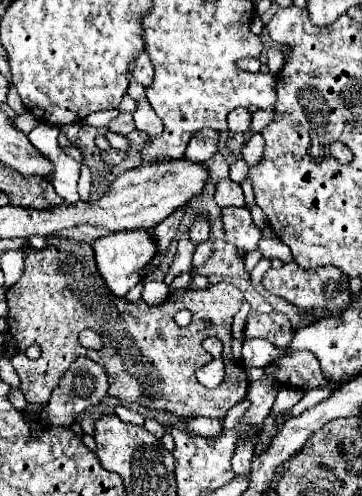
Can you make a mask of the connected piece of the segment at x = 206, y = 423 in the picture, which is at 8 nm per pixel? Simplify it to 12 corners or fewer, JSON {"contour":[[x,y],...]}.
{"contour":[[190,418],[188,426],[198,436],[212,438],[222,432],[224,420]]}

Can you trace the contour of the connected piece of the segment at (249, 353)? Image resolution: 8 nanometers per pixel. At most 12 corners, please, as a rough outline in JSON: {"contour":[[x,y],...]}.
{"contour":[[246,338],[242,360],[246,366],[270,366],[282,350],[268,340]]}

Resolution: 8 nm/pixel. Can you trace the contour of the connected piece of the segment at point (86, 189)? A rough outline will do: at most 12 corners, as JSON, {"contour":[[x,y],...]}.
{"contour":[[82,158],[82,170],[78,180],[80,200],[90,196],[90,168]]}

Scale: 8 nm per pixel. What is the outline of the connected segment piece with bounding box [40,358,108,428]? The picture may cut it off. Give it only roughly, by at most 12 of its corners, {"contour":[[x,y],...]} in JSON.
{"contour":[[78,358],[44,408],[46,428],[70,426],[108,392],[104,368]]}

